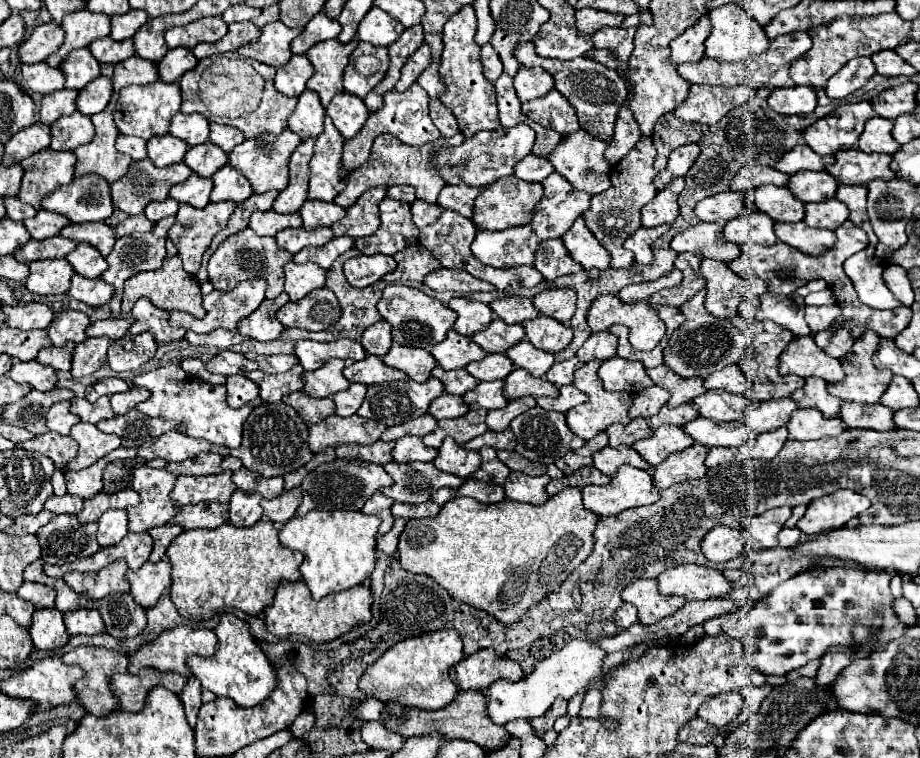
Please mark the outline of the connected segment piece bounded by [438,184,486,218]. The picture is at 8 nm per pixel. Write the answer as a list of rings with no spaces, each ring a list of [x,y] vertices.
[[[446,184],[442,190],[440,190],[440,196],[438,196],[438,204],[442,204],[444,208],[450,208],[450,210],[456,210],[460,212],[462,216],[466,218],[472,218],[472,210],[474,210],[474,200],[476,196],[484,190],[486,186],[482,188],[472,188],[472,186],[466,186],[466,184]]]

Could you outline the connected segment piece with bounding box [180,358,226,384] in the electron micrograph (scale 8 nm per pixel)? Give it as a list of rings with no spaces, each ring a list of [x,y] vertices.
[[[186,358],[186,360],[182,360],[180,366],[182,366],[182,370],[184,370],[186,374],[196,376],[196,378],[200,378],[200,380],[206,380],[206,382],[210,382],[210,384],[224,384],[224,380],[226,380],[226,376],[222,376],[222,374],[212,374],[212,372],[208,372],[206,366],[204,366],[204,362],[198,360],[198,358]]]

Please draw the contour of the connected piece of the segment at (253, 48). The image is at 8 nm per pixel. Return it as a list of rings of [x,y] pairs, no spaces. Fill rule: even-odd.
[[[270,22],[262,28],[262,34],[256,42],[242,46],[238,52],[242,56],[250,56],[268,66],[282,66],[290,60],[290,42],[302,32],[302,28],[288,28],[284,22]]]

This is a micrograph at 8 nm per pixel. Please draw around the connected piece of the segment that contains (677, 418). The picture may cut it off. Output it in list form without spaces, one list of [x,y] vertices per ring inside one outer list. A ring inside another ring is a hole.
[[[688,402],[688,404],[682,404],[682,406],[678,406],[678,408],[662,406],[662,410],[648,420],[648,424],[650,424],[650,428],[654,430],[654,428],[660,428],[662,424],[684,426],[686,422],[690,422],[690,420],[694,420],[694,418],[698,418],[698,410],[694,408],[692,402]]]

